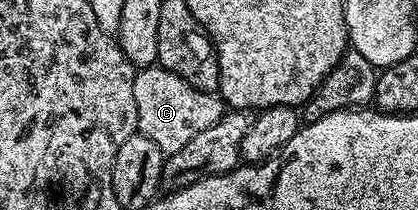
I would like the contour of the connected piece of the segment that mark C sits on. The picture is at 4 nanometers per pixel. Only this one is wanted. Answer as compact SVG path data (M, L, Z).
M158 64L148 65L136 72L133 99L137 99L138 132L143 133L145 139L153 139L153 143L157 143L157 147L161 147L161 151L165 155L181 151L181 147L185 147L185 143L189 143L189 139L194 139L200 131L205 131L205 127L213 127L213 123L217 123L217 119L221 119L221 115L225 111L225 102L218 92L201 91L197 87L185 83L185 79L181 79L181 75L173 75L173 71L164 69Z

